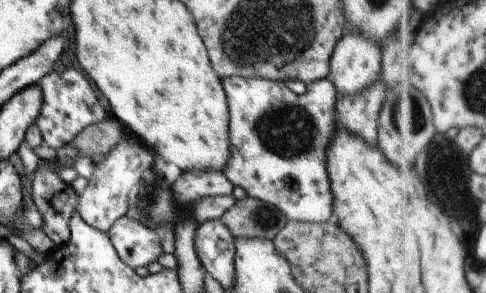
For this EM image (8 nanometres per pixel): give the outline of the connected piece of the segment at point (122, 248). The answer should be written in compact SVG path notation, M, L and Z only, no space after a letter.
M131 214L123 215L119 222L113 224L108 235L119 258L135 270L157 262L164 252L157 232Z

